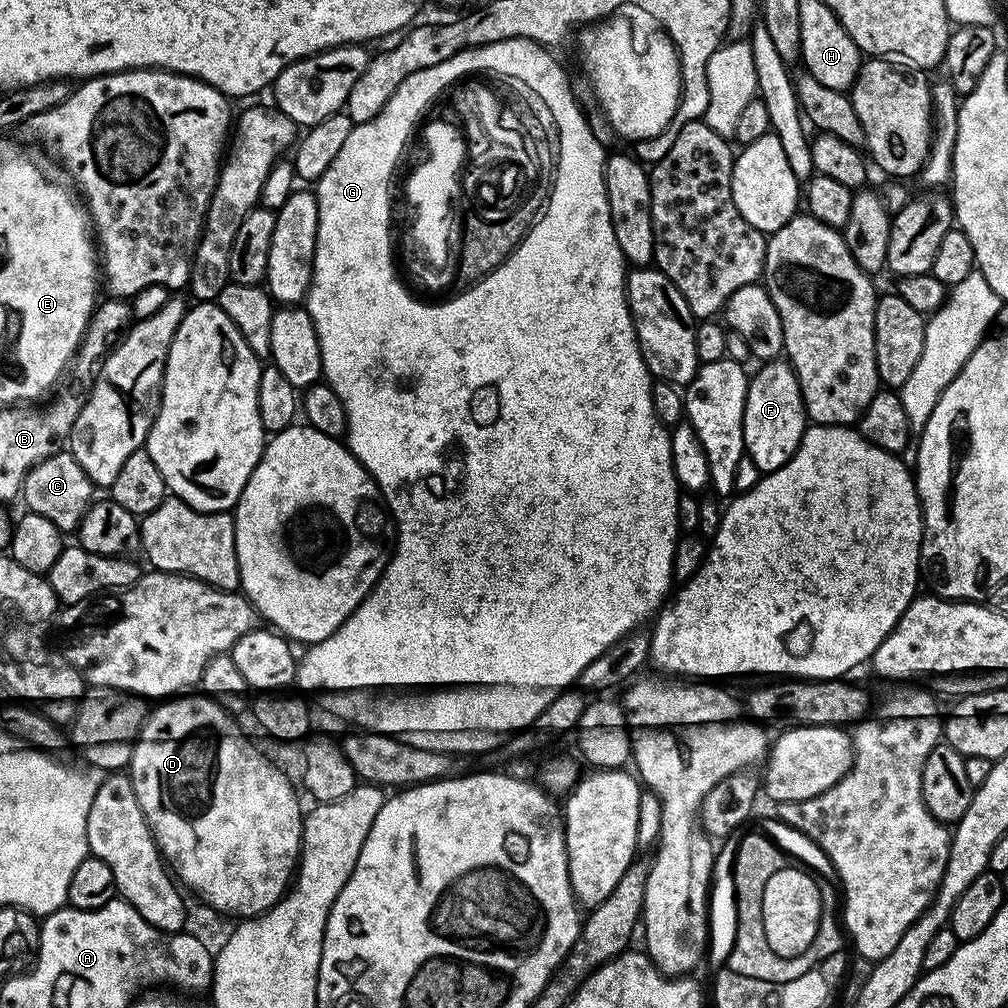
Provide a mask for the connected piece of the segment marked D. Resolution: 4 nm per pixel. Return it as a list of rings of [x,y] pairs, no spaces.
[[[180,694],[175,698],[165,699],[149,711],[148,718],[144,722],[144,729],[140,731],[140,738],[132,750],[130,775],[134,794],[138,794],[138,806],[142,806],[142,814],[146,814],[146,822],[160,848],[160,855],[164,857],[167,867],[175,873],[179,883],[185,889],[193,888],[191,891],[197,897],[202,898],[205,904],[216,908],[217,911],[227,914],[229,917],[259,916],[260,913],[267,912],[269,908],[274,907],[289,891],[290,881],[298,867],[300,846],[304,835],[304,821],[302,811],[300,812],[300,800],[296,797],[297,789],[286,778],[286,774],[282,774],[282,770],[278,770],[278,766],[274,766],[268,761],[267,755],[261,749],[259,752],[248,741],[251,740],[249,733],[240,727],[237,717],[233,713],[211,700],[209,696],[192,695],[196,694]]]

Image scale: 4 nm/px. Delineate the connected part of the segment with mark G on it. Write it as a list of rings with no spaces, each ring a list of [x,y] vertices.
[[[514,38],[513,40],[503,40],[493,44],[483,44],[480,48],[467,48],[462,54],[465,59],[474,56],[474,60],[470,60],[466,66],[470,70],[492,70],[497,72],[501,78],[511,76],[513,81],[522,78],[528,83],[528,86],[534,86],[534,91],[540,91],[540,94],[546,97],[546,102],[550,102],[550,106],[554,106],[552,123],[558,129],[560,145],[554,157],[556,177],[552,180],[552,193],[549,194],[548,205],[544,208],[544,216],[546,219],[552,220],[552,224],[540,224],[537,228],[529,227],[524,235],[524,241],[515,245],[512,251],[508,253],[506,262],[502,262],[500,272],[495,272],[495,275],[483,277],[479,280],[476,292],[468,292],[468,296],[464,296],[464,300],[456,300],[456,304],[444,304],[444,308],[420,308],[420,304],[412,304],[412,300],[408,300],[408,296],[404,296],[404,292],[400,292],[400,284],[396,284],[396,280],[392,280],[392,268],[388,268],[388,200],[384,200],[384,188],[388,188],[388,172],[392,172],[392,160],[396,160],[396,152],[400,152],[400,144],[404,144],[404,136],[408,136],[408,128],[412,128],[412,123],[414,123],[412,120],[412,102],[410,104],[400,102],[398,98],[392,96],[390,102],[386,102],[386,106],[382,106],[382,110],[378,115],[370,118],[370,122],[362,122],[353,126],[350,130],[350,138],[346,138],[346,142],[343,144],[342,150],[338,150],[334,162],[330,162],[326,174],[322,174],[320,179],[315,181],[314,191],[318,202],[318,238],[316,239],[316,253],[312,263],[312,285],[308,288],[306,307],[310,318],[314,322],[314,330],[318,334],[318,346],[320,347],[322,366],[324,367],[323,379],[334,390],[334,394],[338,394],[338,398],[342,398],[342,406],[346,410],[346,418],[348,419],[346,447],[356,457],[359,464],[369,472],[384,496],[384,503],[387,504],[388,511],[392,513],[394,521],[394,547],[391,549],[388,564],[384,567],[384,573],[378,578],[378,582],[370,590],[368,597],[356,607],[354,614],[350,614],[350,618],[346,618],[346,622],[342,622],[342,626],[338,630],[334,630],[334,634],[330,634],[330,638],[326,638],[321,644],[314,644],[303,649],[304,656],[302,652],[296,666],[294,684],[295,687],[300,687],[301,689],[297,689],[304,694],[320,692],[325,688],[324,697],[320,700],[321,706],[326,711],[341,716],[344,720],[353,720],[356,723],[353,725],[359,726],[361,729],[380,732],[384,736],[399,736],[407,744],[422,746],[430,750],[473,754],[472,752],[484,752],[487,748],[499,749],[506,738],[530,728],[538,716],[546,710],[546,706],[550,706],[564,689],[571,689],[579,681],[582,670],[586,670],[586,666],[590,666],[590,662],[594,662],[594,658],[598,658],[598,654],[612,648],[614,642],[618,642],[628,632],[634,632],[637,628],[647,625],[659,613],[674,588],[672,563],[674,562],[676,542],[682,532],[678,520],[679,498],[682,489],[674,474],[674,462],[670,454],[669,429],[656,416],[654,402],[651,401],[654,377],[648,372],[646,362],[643,360],[642,350],[639,348],[639,340],[636,337],[634,322],[631,318],[631,310],[628,308],[628,291],[624,289],[626,261],[622,250],[618,246],[618,238],[614,238],[614,226],[610,218],[610,202],[606,198],[606,182],[604,181],[606,151],[604,152],[603,146],[600,145],[599,138],[592,133],[592,128],[587,124],[588,120],[583,116],[584,112],[579,108],[580,104],[576,100],[572,101],[570,106],[575,110],[574,114],[578,118],[577,120],[571,118],[567,110],[567,96],[572,92],[572,84],[568,81],[563,66],[552,57],[555,55],[544,45],[536,44],[533,40],[527,40],[526,38]]]

